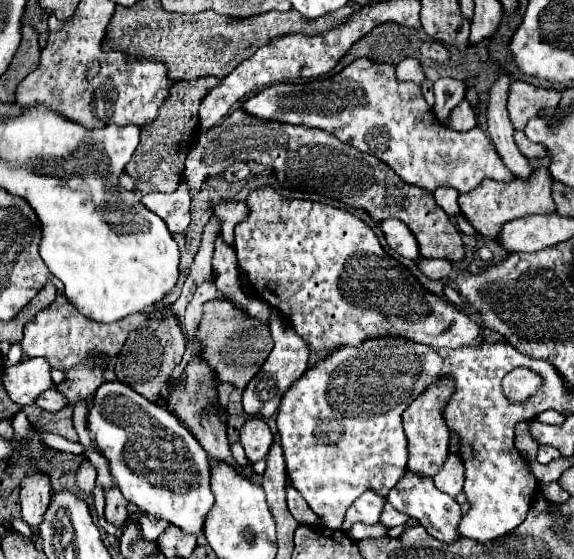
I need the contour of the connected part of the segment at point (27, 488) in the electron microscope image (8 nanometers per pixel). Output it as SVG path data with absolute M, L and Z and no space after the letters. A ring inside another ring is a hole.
M30 475L22 481L20 491L20 503L22 503L22 519L34 529L32 541L38 541L38 525L42 523L42 517L46 515L46 509L50 505L50 483L44 475Z

